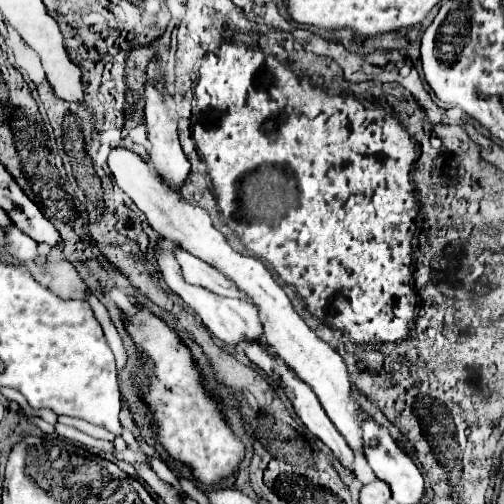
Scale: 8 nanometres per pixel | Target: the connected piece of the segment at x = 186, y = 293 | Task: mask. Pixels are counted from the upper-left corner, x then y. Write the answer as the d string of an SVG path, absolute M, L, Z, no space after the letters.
M157 246L157 252L159 252L159 270L161 270L167 286L183 298L183 302L193 310L193 314L203 322L203 326L207 330L211 330L213 336L217 336L221 342L229 344L237 352L243 352L241 348L237 348L239 342L261 342L261 338L263 338L261 336L261 320L259 320L257 308L251 302L239 300L239 298L223 298L223 296L217 296L217 294L203 290L199 286L187 284L185 278L181 276L181 268L175 260L173 250Z

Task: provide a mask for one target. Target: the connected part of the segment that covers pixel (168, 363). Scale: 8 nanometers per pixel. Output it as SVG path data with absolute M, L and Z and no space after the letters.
M145 308L137 310L135 320L125 320L135 348L149 356L155 366L155 378L145 392L145 400L155 414L159 440L167 454L173 460L191 466L195 480L205 486L233 474L233 468L243 460L245 446L225 424L215 398L205 392L187 346L181 344L177 334L167 324L151 316Z

